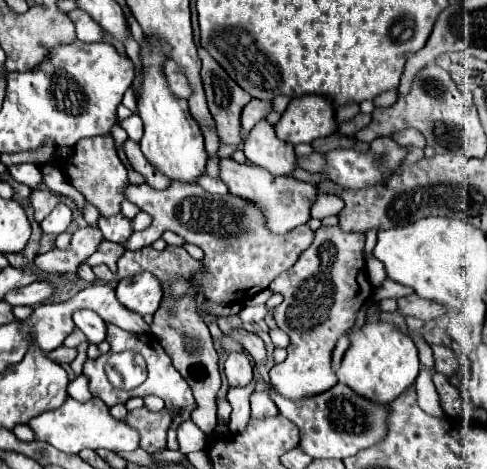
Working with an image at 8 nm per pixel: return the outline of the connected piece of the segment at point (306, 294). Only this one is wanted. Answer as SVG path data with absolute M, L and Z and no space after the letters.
M322 225L316 229L310 247L300 253L288 273L282 273L272 281L270 291L284 297L274 309L274 321L288 333L290 345L286 347L286 361L270 369L270 383L276 385L284 397L300 399L324 393L338 383L338 377L330 367L332 349L338 337L354 327L358 309L374 293L364 267L364 241L364 233L344 233L340 227Z

